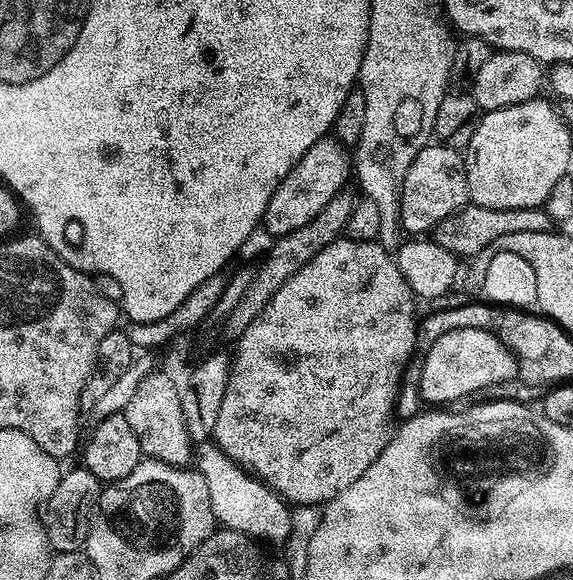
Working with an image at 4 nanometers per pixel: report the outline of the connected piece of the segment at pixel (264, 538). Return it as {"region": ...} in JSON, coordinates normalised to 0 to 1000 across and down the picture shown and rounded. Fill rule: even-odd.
{"region":[[[375,760],[347,764],[346,809],[360,828],[366,847],[366,876],[373,876],[379,902],[389,912],[414,914],[455,936],[482,934],[492,938],[506,914],[508,878],[480,845],[435,817],[417,798],[401,793],[386,779]]]}

